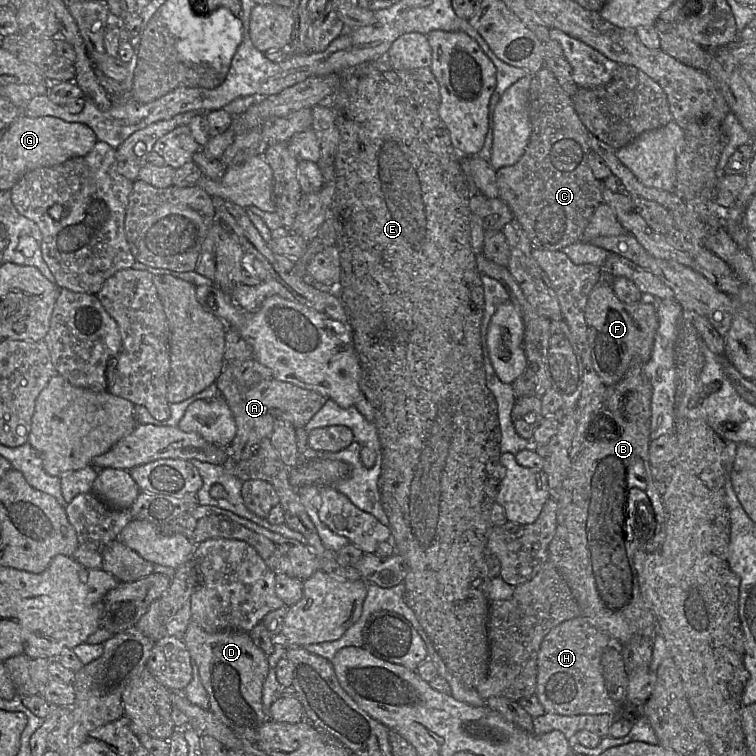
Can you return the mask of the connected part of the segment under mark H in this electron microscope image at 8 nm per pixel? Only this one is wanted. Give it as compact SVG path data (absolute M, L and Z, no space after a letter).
M582 617L573 618L567 621L562 622L558 626L554 627L543 639L537 657L537 677L536 677L536 691L535 694L530 696L536 697L537 701L542 705L545 712L549 713L549 715L554 715L556 717L564 717L564 718L576 718L579 716L585 715L602 715L602 714L614 714L617 710L622 711L624 709L624 705L617 705L609 696L605 681L602 673L601 666L601 658L603 653L607 648L611 647L610 638L603 632L600 632L595 627L587 623Z

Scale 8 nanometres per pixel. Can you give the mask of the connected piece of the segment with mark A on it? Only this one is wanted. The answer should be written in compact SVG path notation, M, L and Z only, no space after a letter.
M228 371L221 372L216 381L218 394L223 397L232 411L236 434L227 446L228 459L238 463L258 453L264 440L271 440L275 421L290 423L295 429L304 429L308 422L325 405L327 398L275 379L265 379L250 387L243 387L231 379Z

